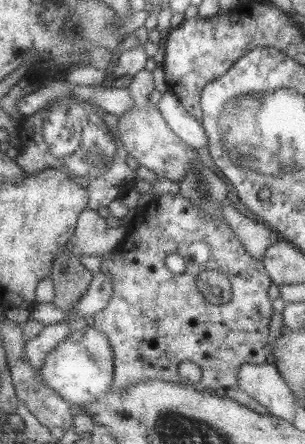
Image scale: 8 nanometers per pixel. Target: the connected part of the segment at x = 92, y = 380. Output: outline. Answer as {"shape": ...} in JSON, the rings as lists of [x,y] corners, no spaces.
{"shape":[[[86,326],[82,330],[74,330],[69,333],[64,340],[61,340],[57,346],[47,353],[43,365],[37,368],[37,373],[41,377],[41,381],[45,385],[49,385],[55,392],[61,394],[65,390],[65,396],[77,404],[85,404],[85,402],[95,402],[95,398],[99,398],[99,394],[105,394],[107,388],[112,386],[114,377],[114,356],[111,350],[111,344],[107,340],[107,336],[93,328]]]}

